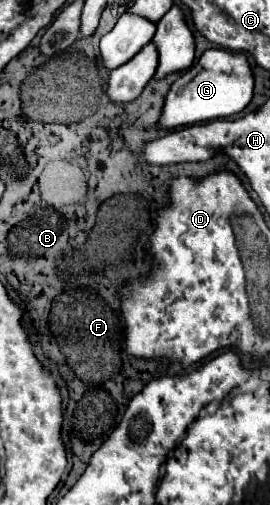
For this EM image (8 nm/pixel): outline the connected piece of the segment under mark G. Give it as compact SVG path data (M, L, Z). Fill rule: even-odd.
M221 48L205 50L203 56L185 70L173 84L163 104L163 112L157 120L159 130L173 130L179 126L191 126L197 122L229 118L239 114L253 96L253 74L249 70L247 58L243 54L235 54Z

